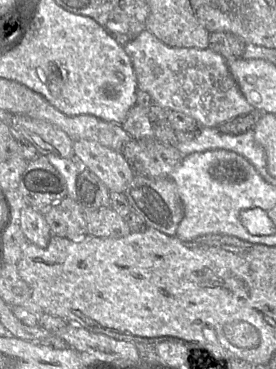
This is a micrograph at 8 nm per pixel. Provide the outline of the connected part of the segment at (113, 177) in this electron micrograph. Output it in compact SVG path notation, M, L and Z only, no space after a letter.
M93 140L74 141L73 150L77 162L92 171L110 191L125 193L134 172L120 151Z

